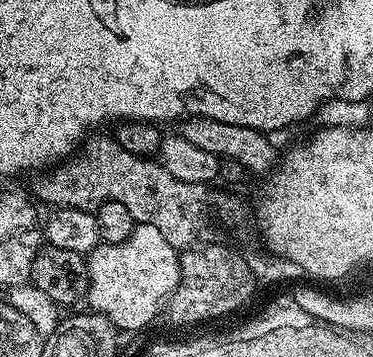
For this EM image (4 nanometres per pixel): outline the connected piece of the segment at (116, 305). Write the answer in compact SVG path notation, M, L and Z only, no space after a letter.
M135 224L132 234L119 244L99 243L86 261L90 285L86 291L86 300L93 311L101 316L107 316L113 322L119 333L138 332L146 328L158 316L158 307L163 307L164 301L176 290L182 277L182 261L179 249L170 245L168 238L156 230L156 226Z

